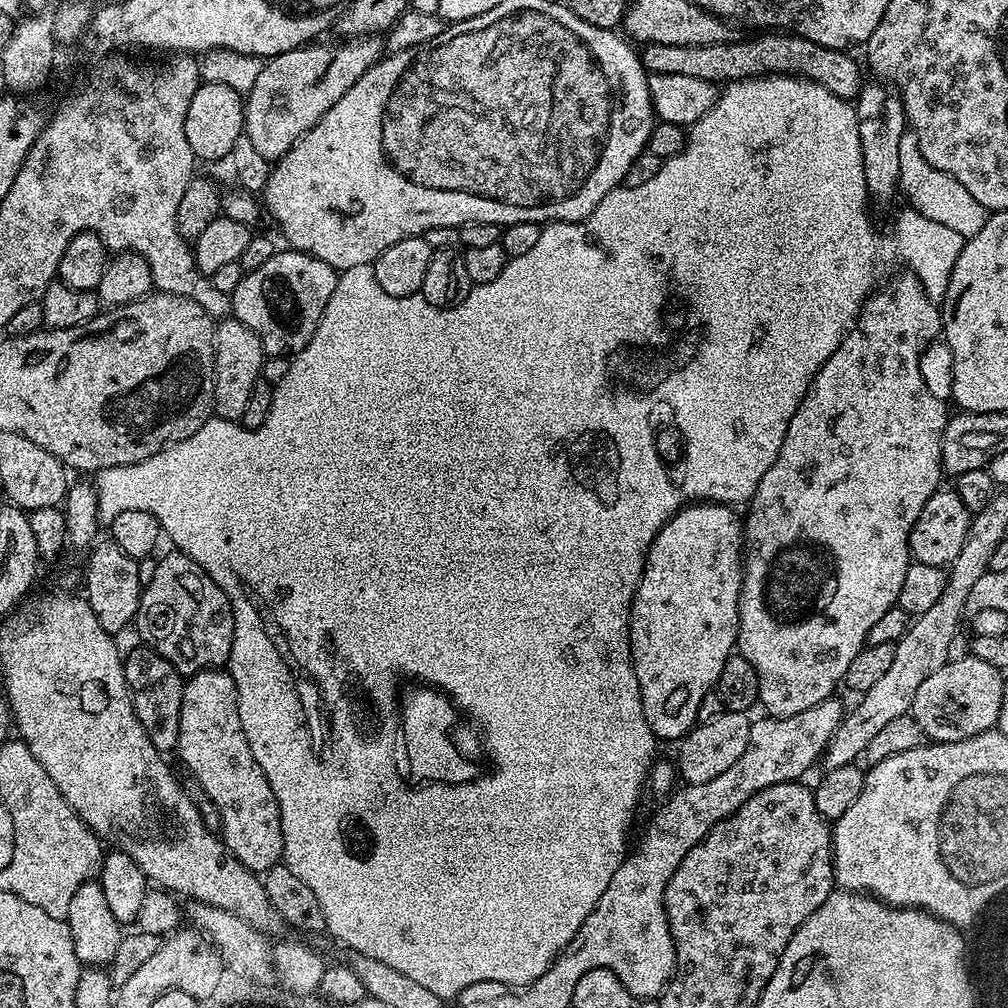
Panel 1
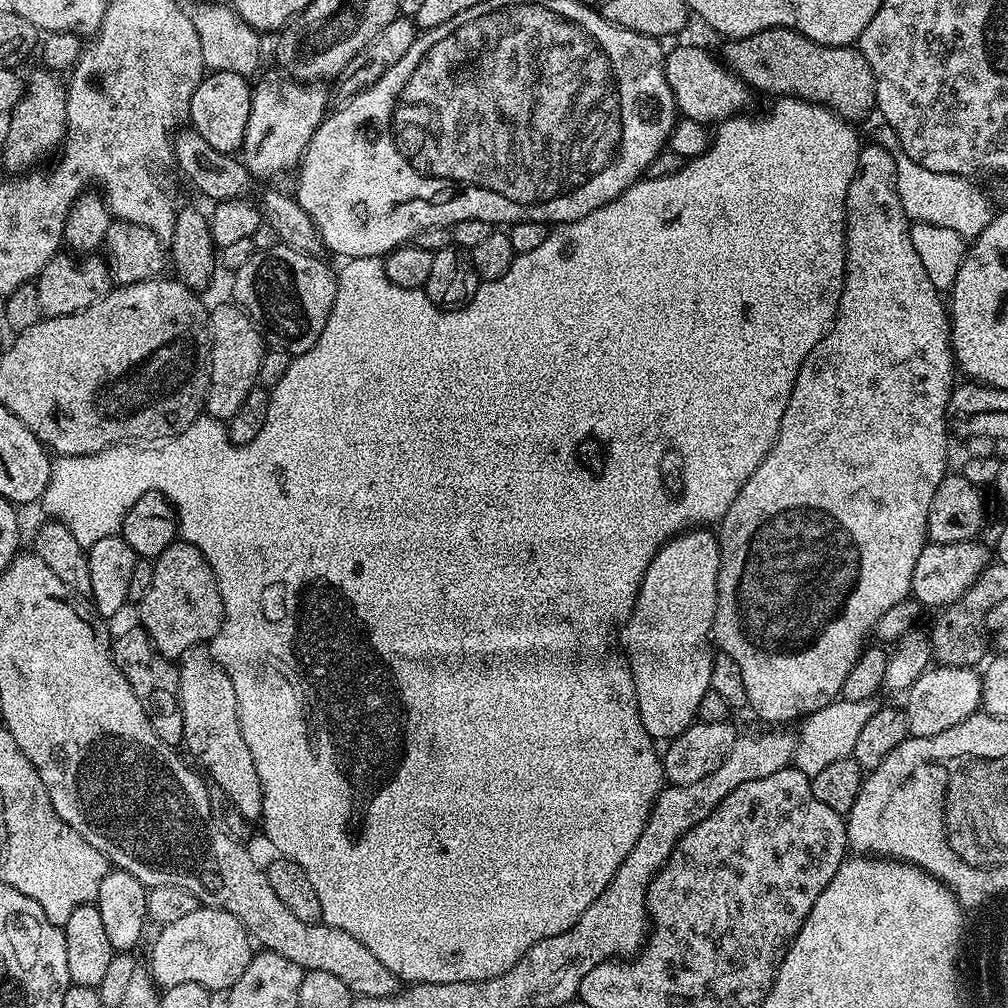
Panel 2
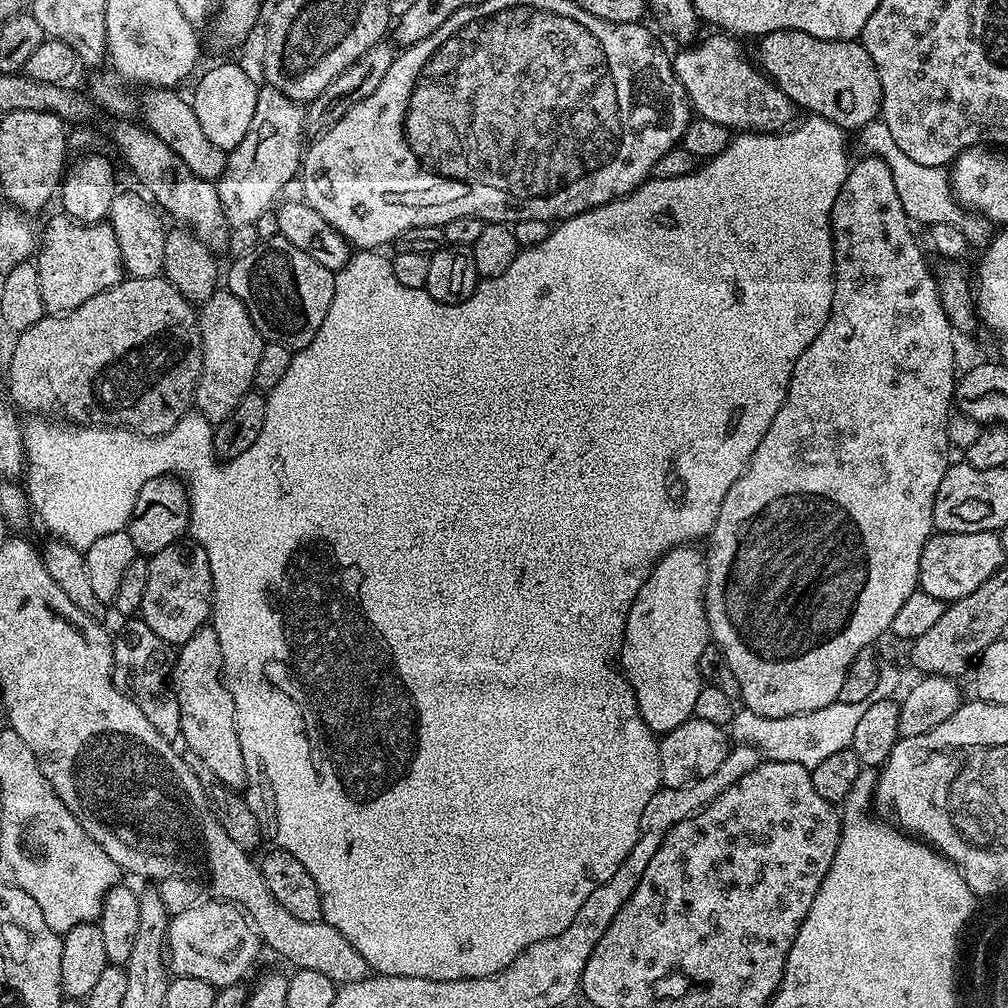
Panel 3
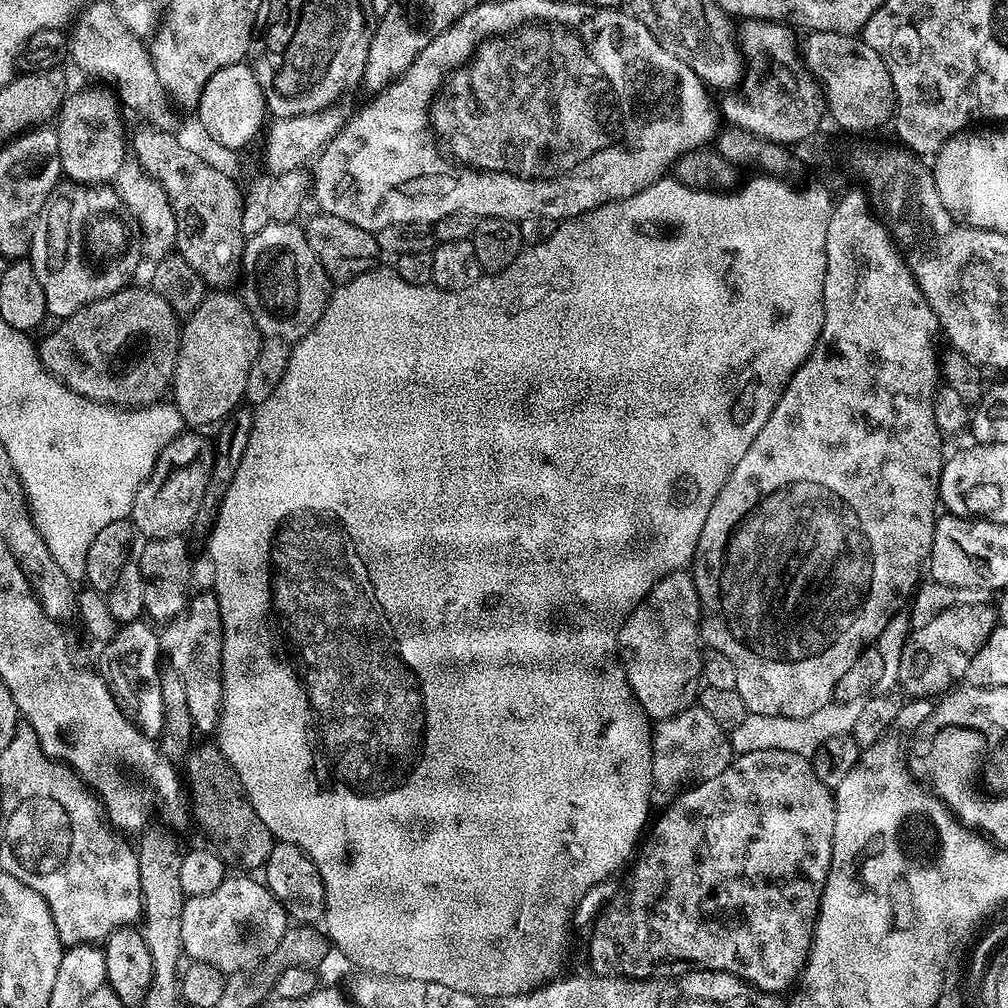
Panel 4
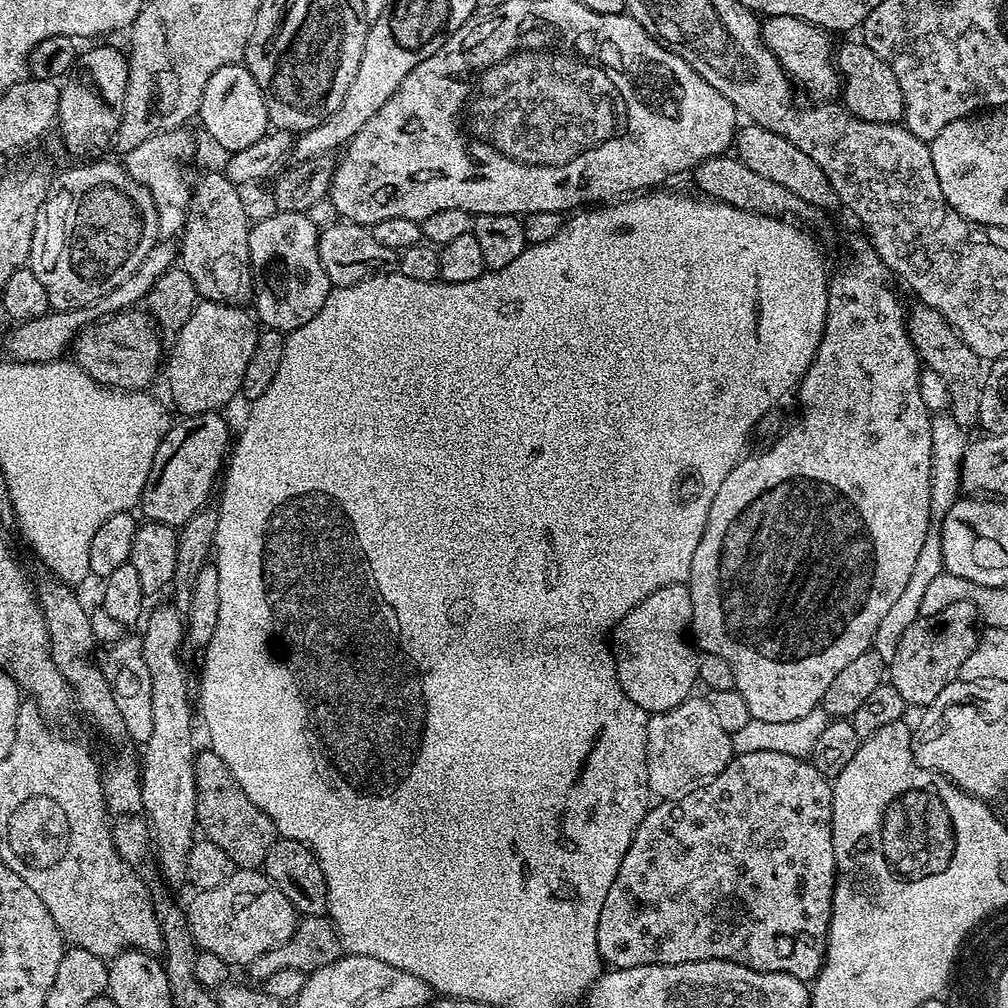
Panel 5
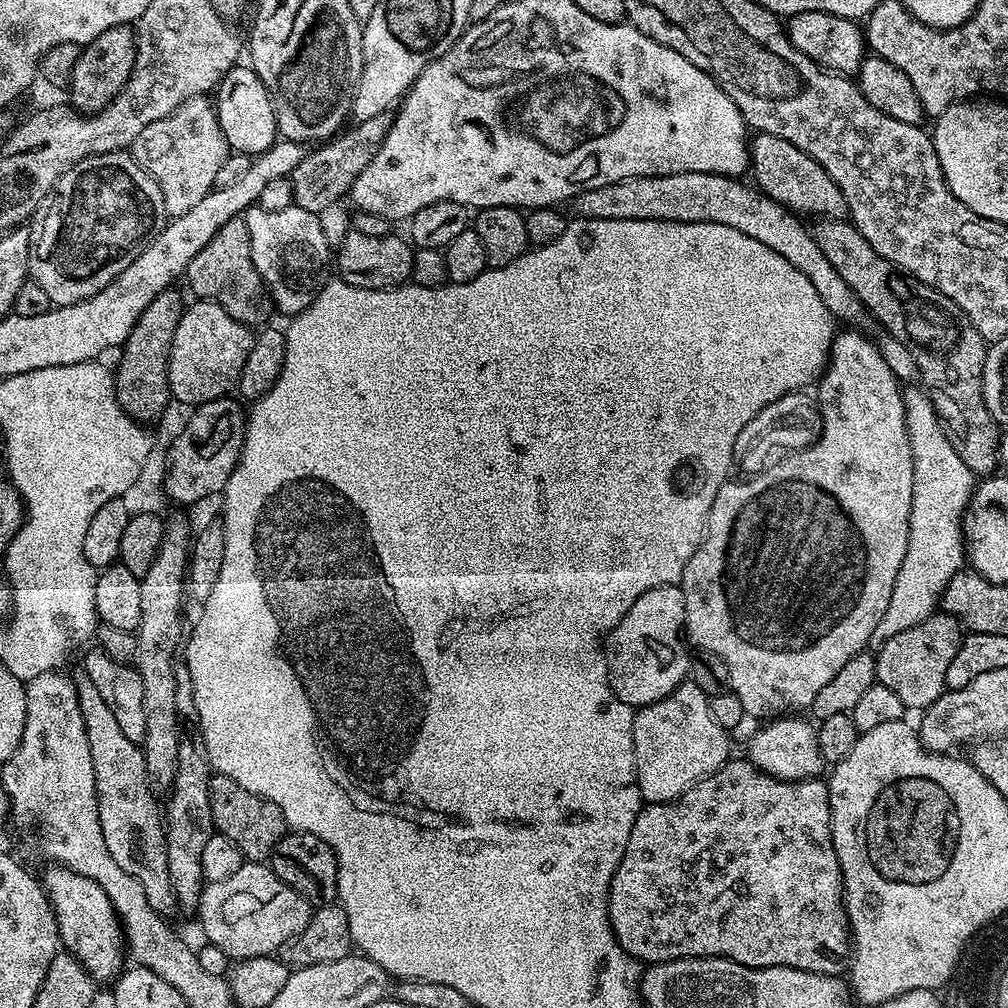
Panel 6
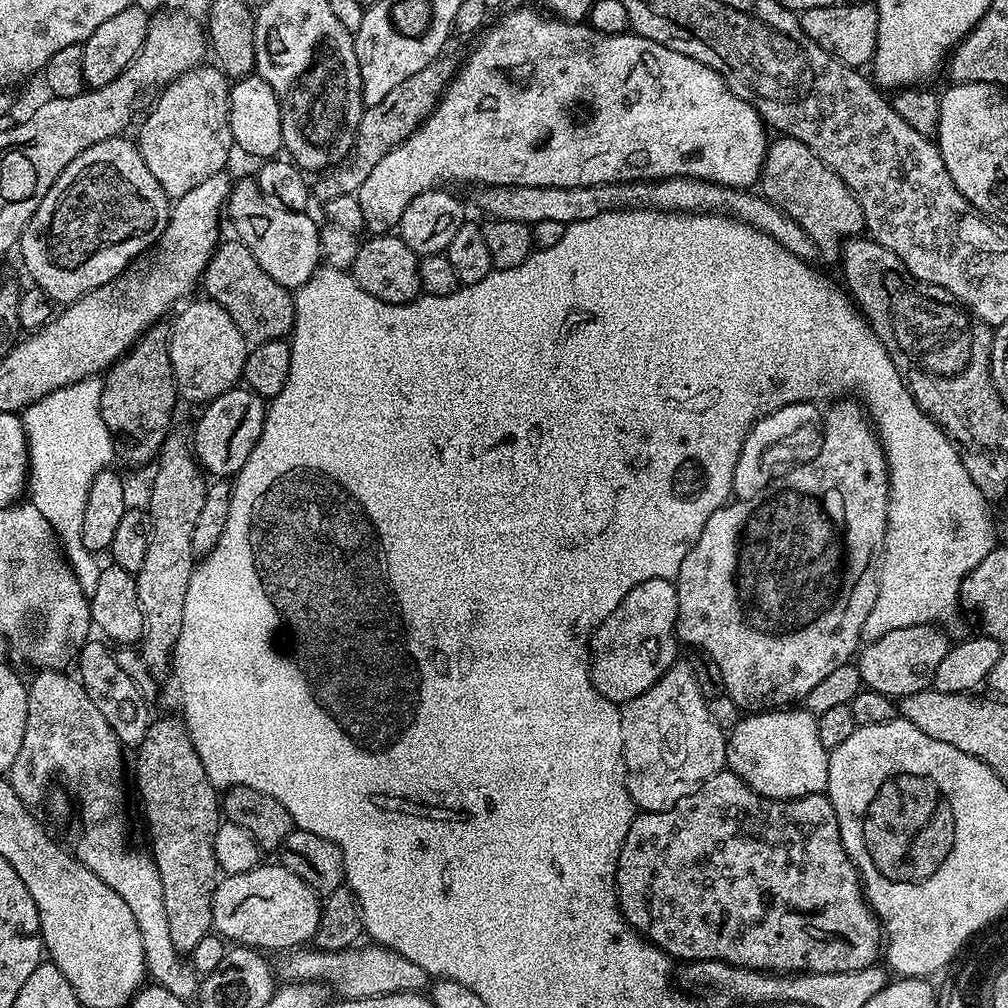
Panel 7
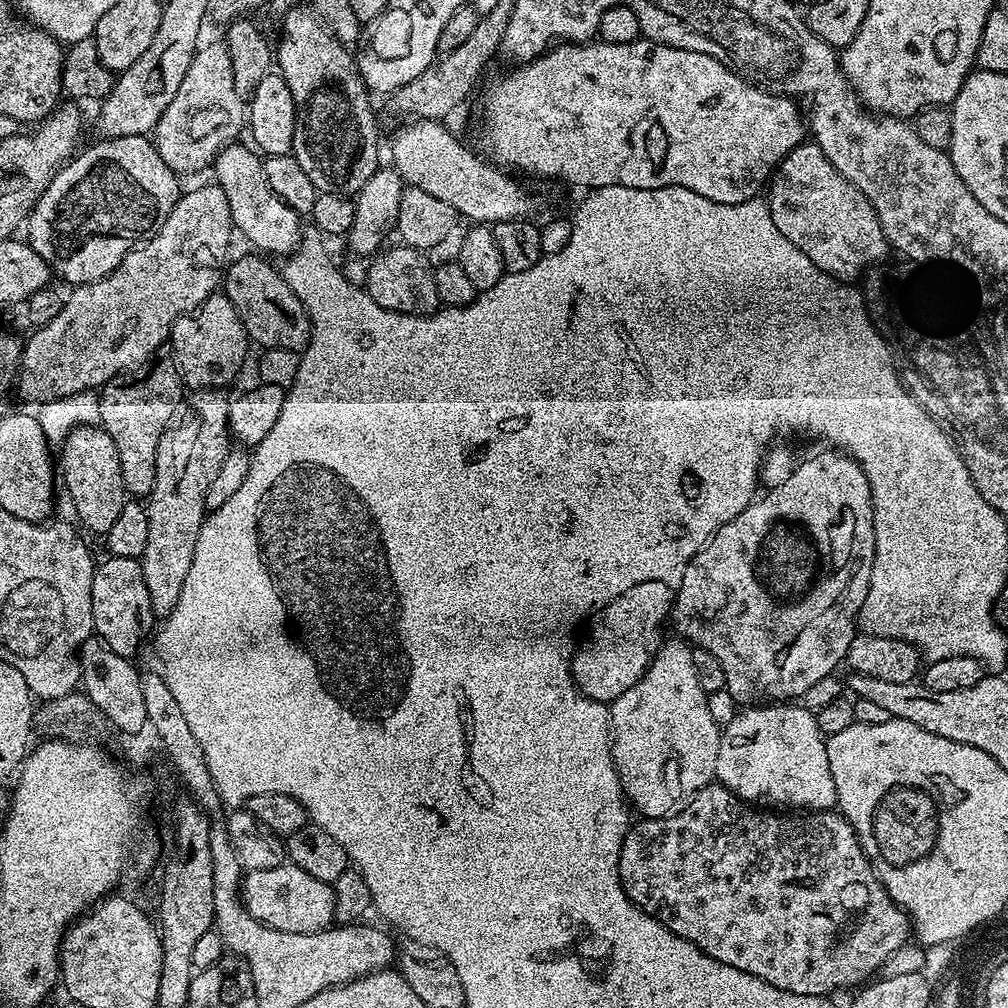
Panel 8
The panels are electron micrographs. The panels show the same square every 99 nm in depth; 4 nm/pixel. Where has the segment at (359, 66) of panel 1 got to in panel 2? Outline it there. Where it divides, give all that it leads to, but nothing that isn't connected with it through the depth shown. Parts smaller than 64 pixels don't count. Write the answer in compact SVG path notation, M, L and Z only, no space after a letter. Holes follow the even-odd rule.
M276 72L269 76L261 75L252 90L250 122L246 122L242 160L253 174L287 173L290 168L295 169L314 130L318 130L330 108L328 92L324 89L327 87L323 83L301 82Z

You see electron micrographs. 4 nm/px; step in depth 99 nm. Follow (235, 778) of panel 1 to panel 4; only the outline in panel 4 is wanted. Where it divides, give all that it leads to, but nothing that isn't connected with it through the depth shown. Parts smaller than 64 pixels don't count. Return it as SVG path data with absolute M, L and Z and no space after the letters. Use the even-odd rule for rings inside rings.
M197 591L188 601L188 607L179 621L180 633L172 644L171 671L178 674L182 684L182 691L186 694L186 710L192 719L192 727L197 733L215 733L221 723L221 709L224 707L224 677L220 674L222 666L222 642L224 641L224 627L222 626L222 614L218 606L218 598L215 591Z

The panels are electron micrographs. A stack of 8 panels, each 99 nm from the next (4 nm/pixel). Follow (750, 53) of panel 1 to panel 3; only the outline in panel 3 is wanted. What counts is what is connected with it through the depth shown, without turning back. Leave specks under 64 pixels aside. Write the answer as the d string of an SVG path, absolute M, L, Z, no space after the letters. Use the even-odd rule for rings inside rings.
M783 28L759 37L757 44L760 45L756 48L756 56L754 52L754 60L764 75L775 80L779 88L797 105L805 104L811 115L826 118L845 130L859 130L880 116L882 82L863 43L856 40L823 40L805 32Z

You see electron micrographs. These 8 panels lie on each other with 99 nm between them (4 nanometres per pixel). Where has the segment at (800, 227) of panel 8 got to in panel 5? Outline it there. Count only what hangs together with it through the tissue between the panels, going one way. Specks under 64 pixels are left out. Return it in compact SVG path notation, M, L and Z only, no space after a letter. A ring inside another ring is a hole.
M751 122L741 123L736 129L734 155L743 164L750 166L754 174L762 174L762 178L770 178L770 182L778 182L778 186L786 186L786 190L791 190L793 194L798 194L798 198L814 206L829 210L841 207L838 194L834 194L834 186L830 186L830 178L822 174L822 166L818 166L814 158L802 154L794 142L774 134L774 130L766 130Z

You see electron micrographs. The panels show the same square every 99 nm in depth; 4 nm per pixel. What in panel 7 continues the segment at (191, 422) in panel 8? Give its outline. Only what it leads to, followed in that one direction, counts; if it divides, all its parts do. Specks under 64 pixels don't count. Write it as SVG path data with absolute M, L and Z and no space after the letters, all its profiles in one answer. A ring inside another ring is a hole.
M191 455L166 456L159 461L160 469L152 480L152 497L146 503L146 510L152 516L146 562L142 562L142 570L134 573L144 619L144 636L138 647L142 662L146 662L150 674L157 678L169 675L172 651L178 642L178 634L182 634L186 590L198 560L194 554L194 525L198 523L198 514L208 493L205 473Z

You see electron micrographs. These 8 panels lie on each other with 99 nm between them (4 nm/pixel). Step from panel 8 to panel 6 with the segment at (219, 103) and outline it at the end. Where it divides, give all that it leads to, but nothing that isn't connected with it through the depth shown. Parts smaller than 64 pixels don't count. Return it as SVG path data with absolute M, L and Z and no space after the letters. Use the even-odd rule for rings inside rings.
M203 95L182 102L182 106L166 114L166 118L150 122L150 126L146 126L146 130L142 130L138 138L134 138L130 154L144 167L146 174L150 174L154 182L158 182L158 190L162 190L164 209L169 217L173 217L186 214L186 210L198 206L198 202L202 202L202 198L206 198L206 194L212 191L218 178L218 170L222 170L222 162L226 162L230 149L222 128L218 126L215 103L207 95Z

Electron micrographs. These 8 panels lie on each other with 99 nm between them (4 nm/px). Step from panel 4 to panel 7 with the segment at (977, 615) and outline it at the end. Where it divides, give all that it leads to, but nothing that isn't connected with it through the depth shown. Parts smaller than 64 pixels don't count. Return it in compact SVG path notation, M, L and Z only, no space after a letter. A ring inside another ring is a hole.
M936 624L906 626L902 630L890 630L882 638L869 640L859 649L856 669L860 672L860 682L864 688L878 690L893 698L918 694L932 687L934 673L946 658L950 639Z

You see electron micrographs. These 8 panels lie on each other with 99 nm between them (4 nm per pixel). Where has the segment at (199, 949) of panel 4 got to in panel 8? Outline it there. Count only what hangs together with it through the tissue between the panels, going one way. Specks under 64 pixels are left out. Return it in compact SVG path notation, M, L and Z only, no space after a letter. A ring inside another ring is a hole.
M285 862L270 870L254 870L242 881L242 899L246 910L258 922L274 930L286 930L290 934L310 934L325 931L333 923L336 914L336 893L333 885L318 882L298 866Z

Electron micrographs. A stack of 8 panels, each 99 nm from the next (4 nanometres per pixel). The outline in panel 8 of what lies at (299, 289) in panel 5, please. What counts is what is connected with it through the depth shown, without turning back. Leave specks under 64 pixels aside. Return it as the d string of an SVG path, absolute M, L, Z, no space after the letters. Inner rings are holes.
M233 142L226 145L216 156L215 183L219 184L226 194L226 202L230 202L230 214L235 231L239 235L241 232L256 247L253 249L264 254L273 252L274 255L280 256L279 258L287 257L300 247L301 213L286 206L286 202L282 202L282 198L278 198L274 190L270 190L270 182L266 182L263 159L247 143L246 145L240 143Z

